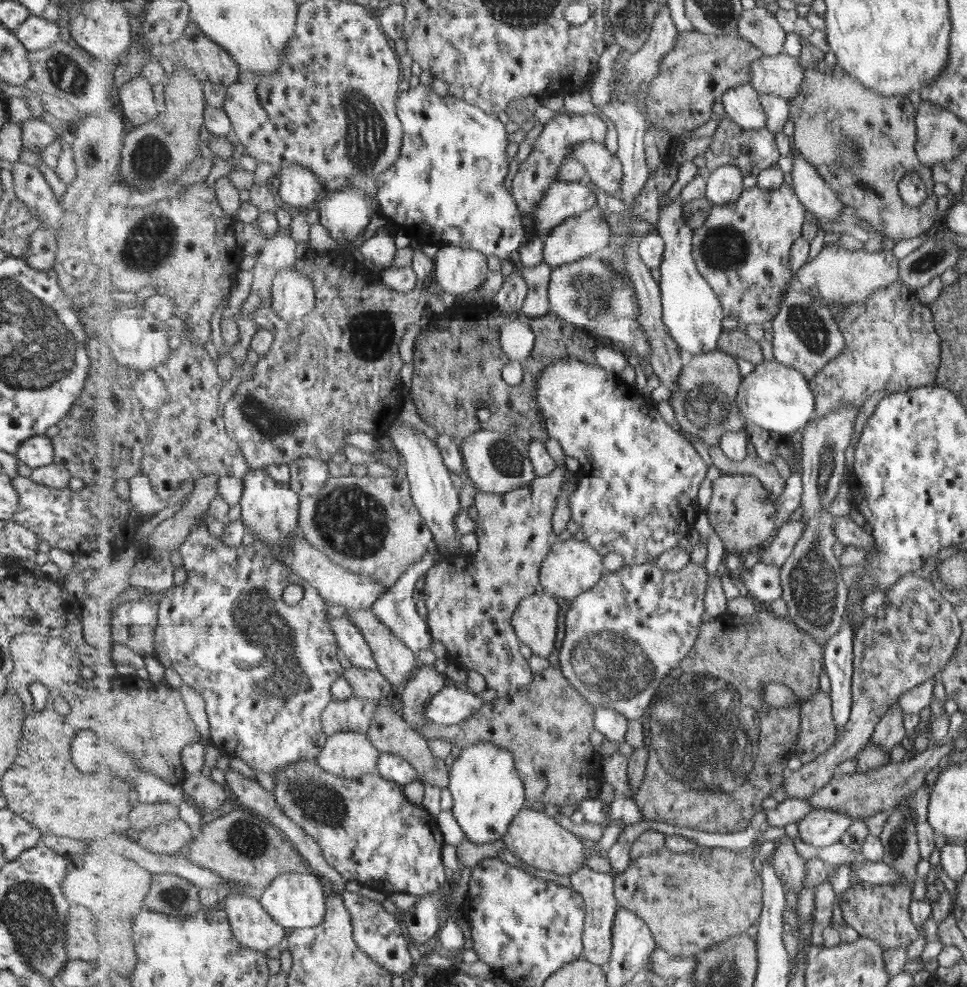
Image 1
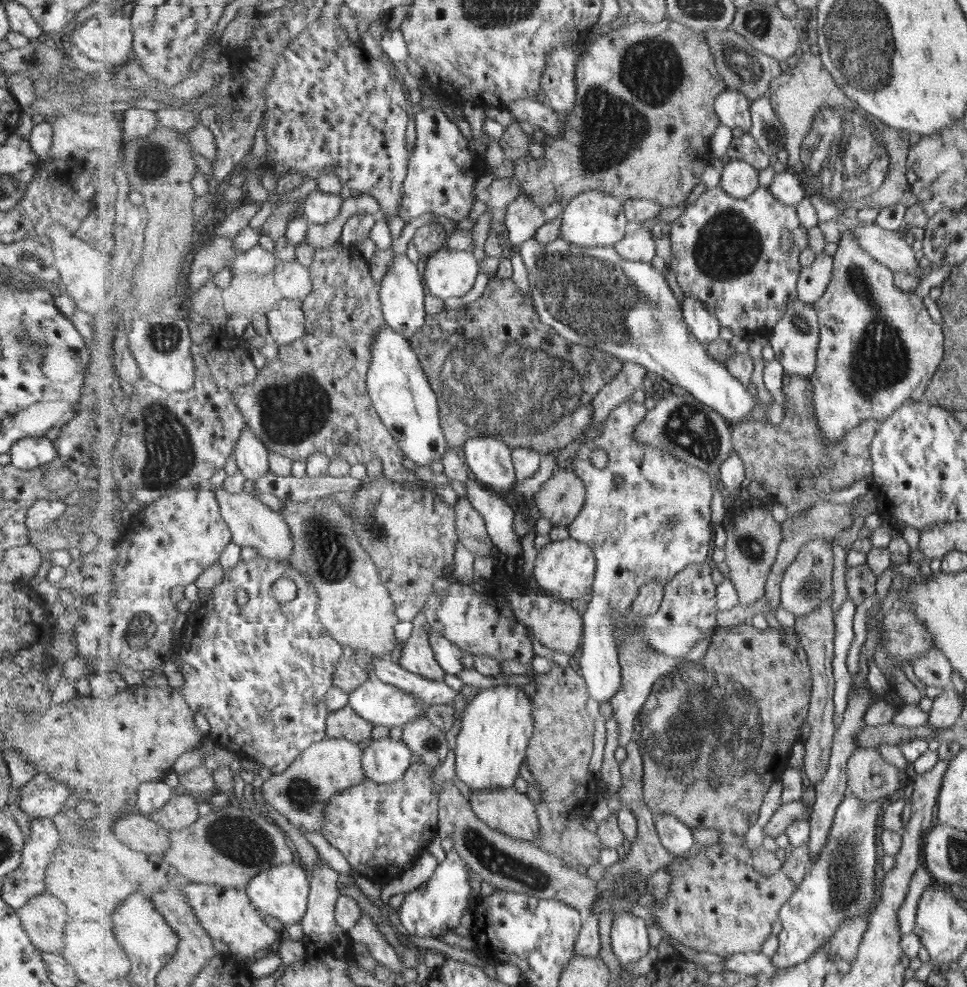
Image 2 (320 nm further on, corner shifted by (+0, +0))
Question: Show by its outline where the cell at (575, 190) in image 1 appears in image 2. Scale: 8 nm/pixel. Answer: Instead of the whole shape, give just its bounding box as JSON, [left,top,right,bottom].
[504,194,565,247]

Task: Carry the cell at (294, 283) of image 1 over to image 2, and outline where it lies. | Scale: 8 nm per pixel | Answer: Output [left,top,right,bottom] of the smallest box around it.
[268,299,307,345]

